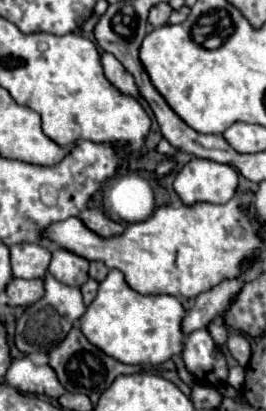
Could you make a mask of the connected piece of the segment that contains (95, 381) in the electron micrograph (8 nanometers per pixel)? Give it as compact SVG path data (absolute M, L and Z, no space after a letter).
M79 323L73 325L73 329L69 331L67 339L63 343L59 343L51 353L49 353L49 365L55 371L59 383L65 387L65 391L69 393L85 393L85 395L93 395L93 393L103 393L107 387L111 387L111 383L119 377L119 375L131 375L131 373L139 373L143 367L135 367L135 365L125 365L119 363L117 359L111 359L109 355L105 355L103 351L99 351L95 345L91 345L85 335L79 329Z

